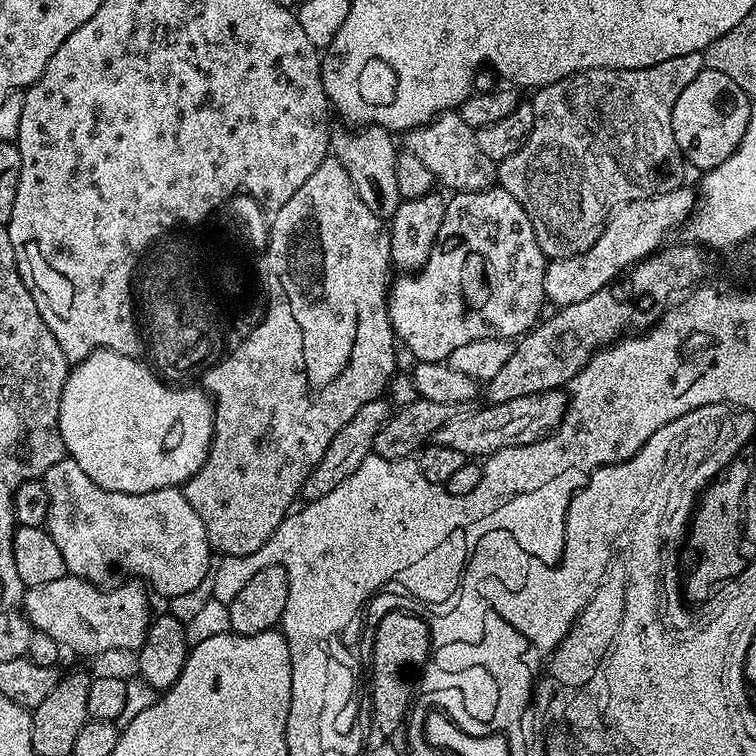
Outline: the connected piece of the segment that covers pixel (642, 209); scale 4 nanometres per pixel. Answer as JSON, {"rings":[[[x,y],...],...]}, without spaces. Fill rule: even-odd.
{"rings":[[[681,186],[662,194],[643,196],[619,205],[609,215],[598,242],[594,242],[590,250],[570,258],[551,261],[545,267],[544,294],[547,303],[556,304],[552,306],[562,309],[574,302],[582,302],[585,298],[590,298],[590,294],[598,294],[598,290],[611,284],[625,270],[631,269],[641,260],[647,260],[665,243],[663,240],[679,224],[687,225],[697,207],[697,193],[693,189],[691,192],[687,186]]]}

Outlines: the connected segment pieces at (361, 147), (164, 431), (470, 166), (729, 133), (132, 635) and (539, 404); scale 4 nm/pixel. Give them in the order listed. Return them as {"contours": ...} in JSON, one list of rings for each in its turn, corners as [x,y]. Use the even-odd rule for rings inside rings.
{"contours":[[[[369,127],[361,136],[347,136],[344,132],[333,131],[330,136],[330,152],[342,162],[346,174],[350,174],[350,182],[354,182],[354,190],[358,190],[358,198],[366,202],[369,210],[381,218],[391,218],[400,205],[398,182],[396,181],[394,166],[398,144],[394,141],[393,133],[382,128]]],[[[109,348],[96,349],[85,360],[71,365],[58,406],[65,453],[78,462],[98,486],[122,494],[180,488],[191,476],[198,474],[208,457],[208,447],[212,445],[214,405],[208,393],[199,387],[167,388],[151,367],[148,369],[140,362],[135,356],[118,354]]],[[[459,111],[441,112],[431,124],[423,124],[403,133],[402,144],[406,151],[414,154],[414,158],[419,158],[428,167],[430,174],[434,174],[437,185],[445,184],[452,188],[453,193],[481,192],[497,183],[497,161],[482,154],[476,129],[463,121]]],[[[704,67],[698,78],[678,94],[678,102],[674,102],[672,129],[685,161],[699,170],[724,164],[742,142],[742,134],[746,134],[753,106],[753,101],[734,78],[726,78],[726,74]]],[[[69,574],[58,578],[58,582],[27,589],[22,612],[35,631],[50,634],[61,649],[68,651],[69,648],[84,656],[100,656],[103,652],[131,653],[140,649],[148,633],[147,595],[145,585],[140,582],[120,582],[104,587]]],[[[551,388],[545,392],[526,394],[522,398],[510,398],[510,402],[485,403],[484,408],[478,409],[477,412],[464,410],[461,411],[464,412],[461,416],[460,413],[452,415],[446,426],[437,430],[434,440],[442,446],[458,450],[458,454],[465,458],[487,458],[498,450],[539,444],[541,440],[551,436],[560,425],[568,409],[569,399],[567,391]]]]}

